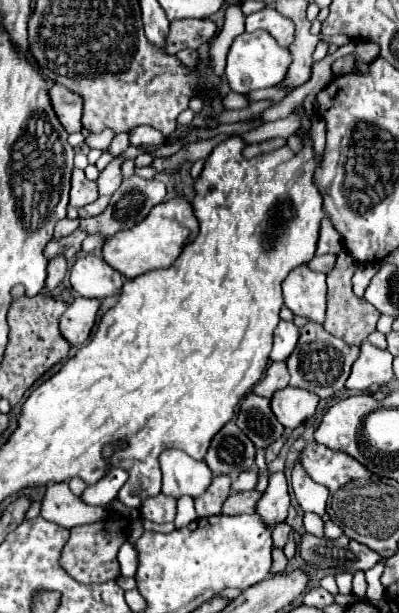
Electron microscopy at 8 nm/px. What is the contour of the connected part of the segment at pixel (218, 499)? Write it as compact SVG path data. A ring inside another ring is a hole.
M218 474L212 478L206 492L200 494L198 500L194 500L194 506L196 506L196 512L200 518L220 514L224 500L230 496L230 484L232 484L232 480L226 474Z

